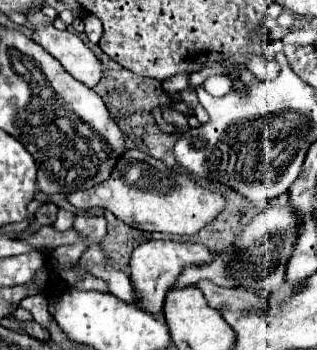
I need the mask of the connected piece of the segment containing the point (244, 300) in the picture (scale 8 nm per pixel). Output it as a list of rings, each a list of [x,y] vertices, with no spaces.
[[[203,279],[203,281],[195,283],[195,287],[203,291],[207,303],[213,309],[255,309],[255,307],[259,307],[263,311],[263,307],[265,307],[263,297],[259,297],[257,293],[251,293],[243,287],[227,289],[227,287],[215,285],[209,279]]]

